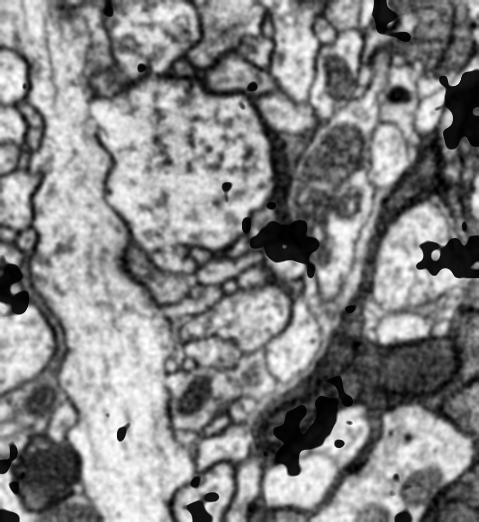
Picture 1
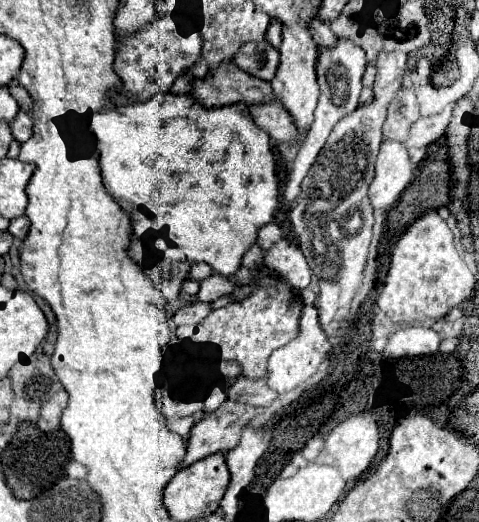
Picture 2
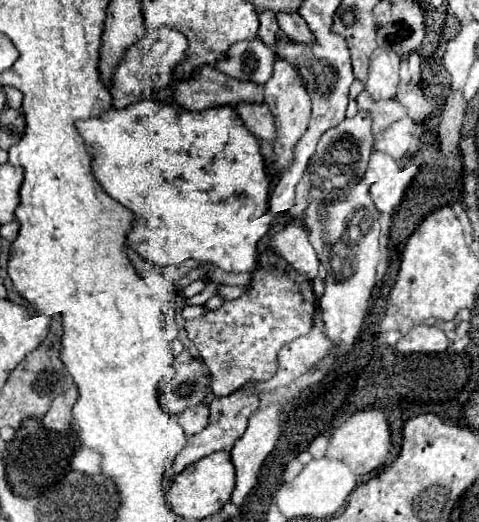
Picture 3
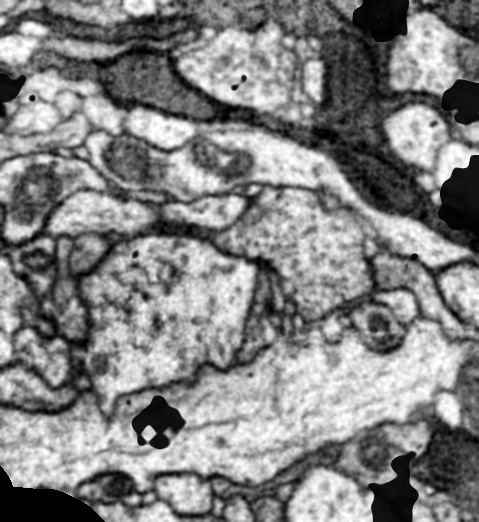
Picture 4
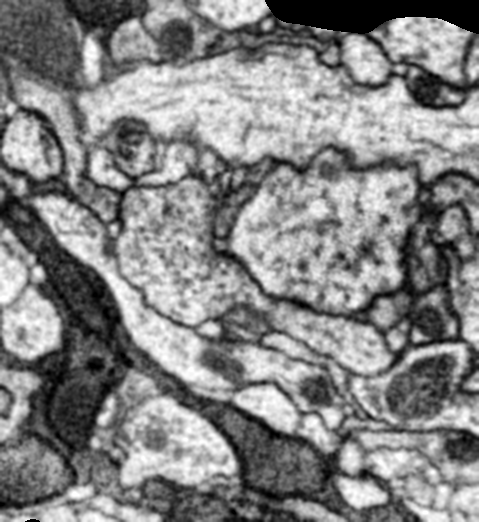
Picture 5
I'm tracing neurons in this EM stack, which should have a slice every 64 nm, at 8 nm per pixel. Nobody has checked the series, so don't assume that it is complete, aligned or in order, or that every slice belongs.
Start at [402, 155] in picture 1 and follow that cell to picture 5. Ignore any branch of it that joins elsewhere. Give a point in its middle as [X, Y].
[265, 402]

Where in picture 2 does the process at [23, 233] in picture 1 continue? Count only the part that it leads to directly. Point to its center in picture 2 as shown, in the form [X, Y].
[20, 227]

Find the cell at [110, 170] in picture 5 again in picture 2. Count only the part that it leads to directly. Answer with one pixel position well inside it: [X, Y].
[183, 427]

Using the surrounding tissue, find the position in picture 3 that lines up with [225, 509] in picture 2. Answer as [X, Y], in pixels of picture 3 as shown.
[234, 505]

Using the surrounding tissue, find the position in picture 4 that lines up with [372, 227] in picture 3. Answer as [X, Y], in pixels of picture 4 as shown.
[202, 140]

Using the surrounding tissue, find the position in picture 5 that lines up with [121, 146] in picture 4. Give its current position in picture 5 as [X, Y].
[315, 408]

